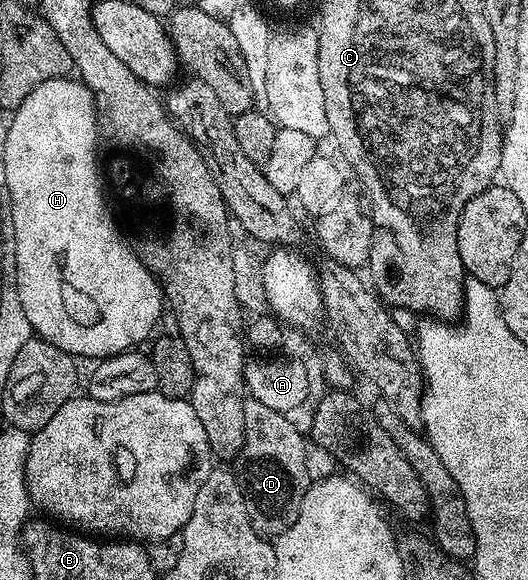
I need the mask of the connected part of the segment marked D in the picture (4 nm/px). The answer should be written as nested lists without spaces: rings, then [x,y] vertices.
[[[250,396],[243,404],[245,443],[235,459],[235,473],[241,484],[245,510],[251,524],[262,536],[282,534],[295,524],[305,493],[311,485],[305,438],[291,419],[288,413],[267,408]]]

